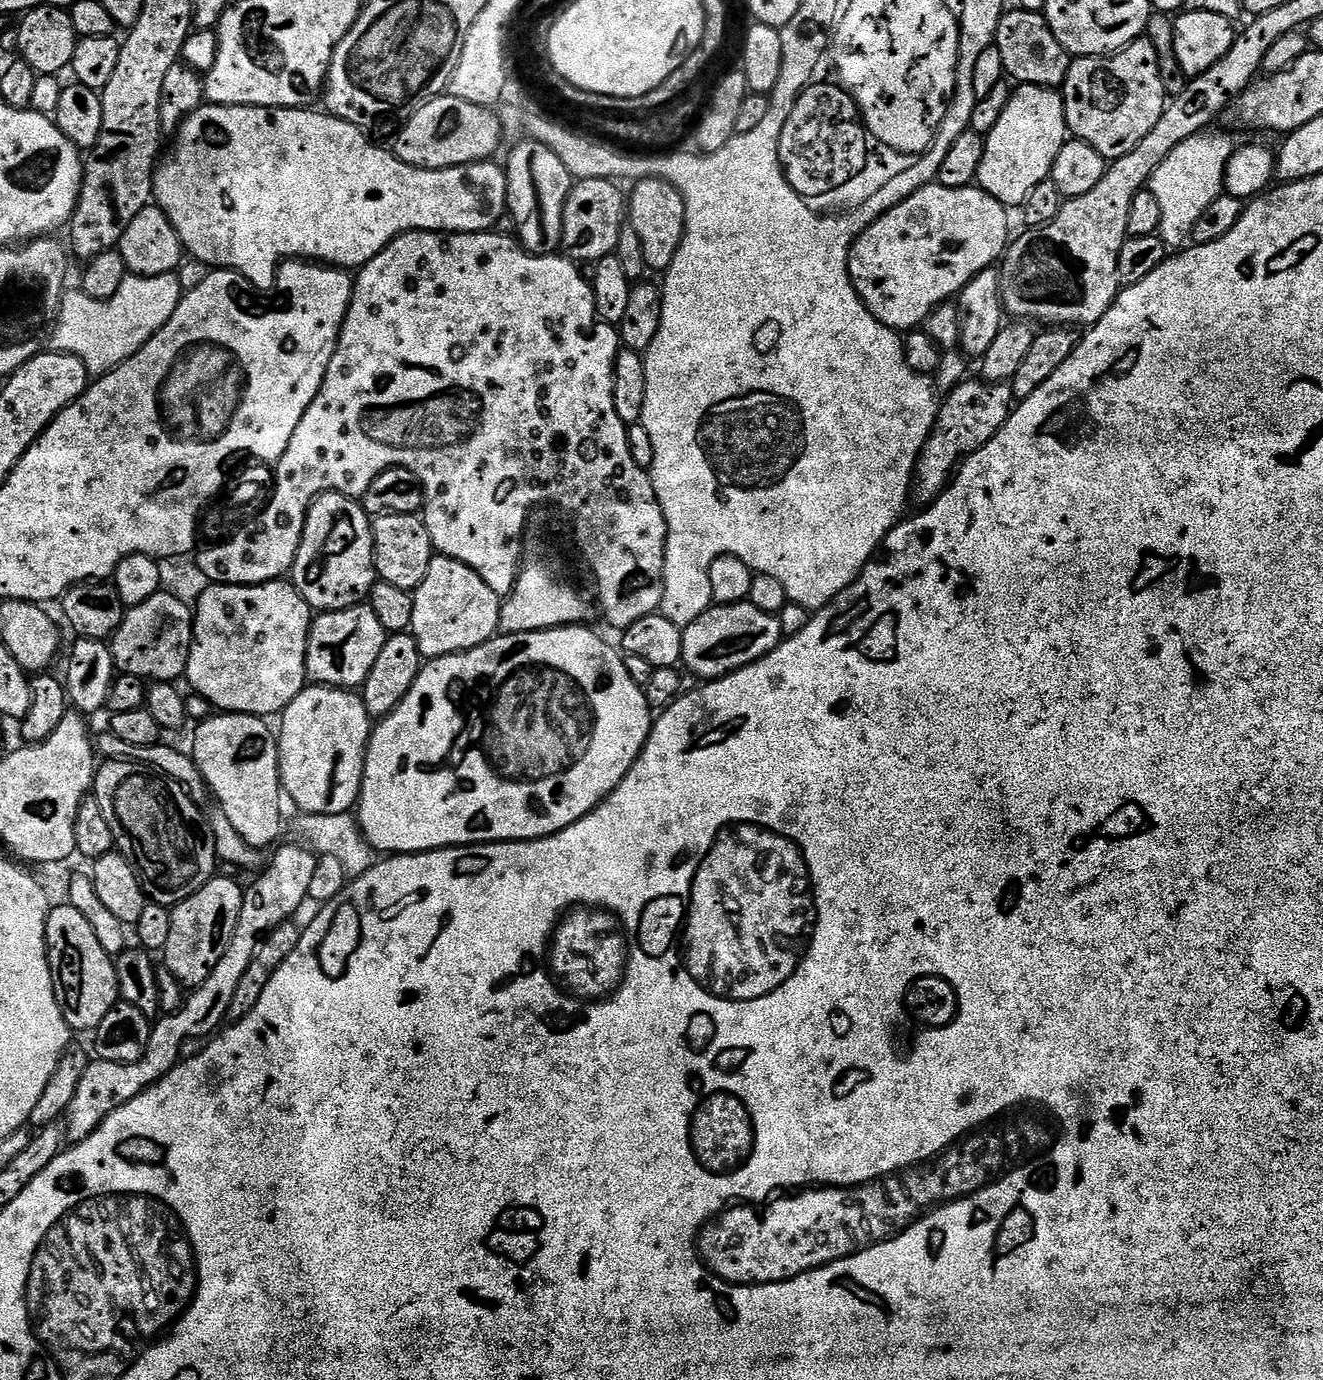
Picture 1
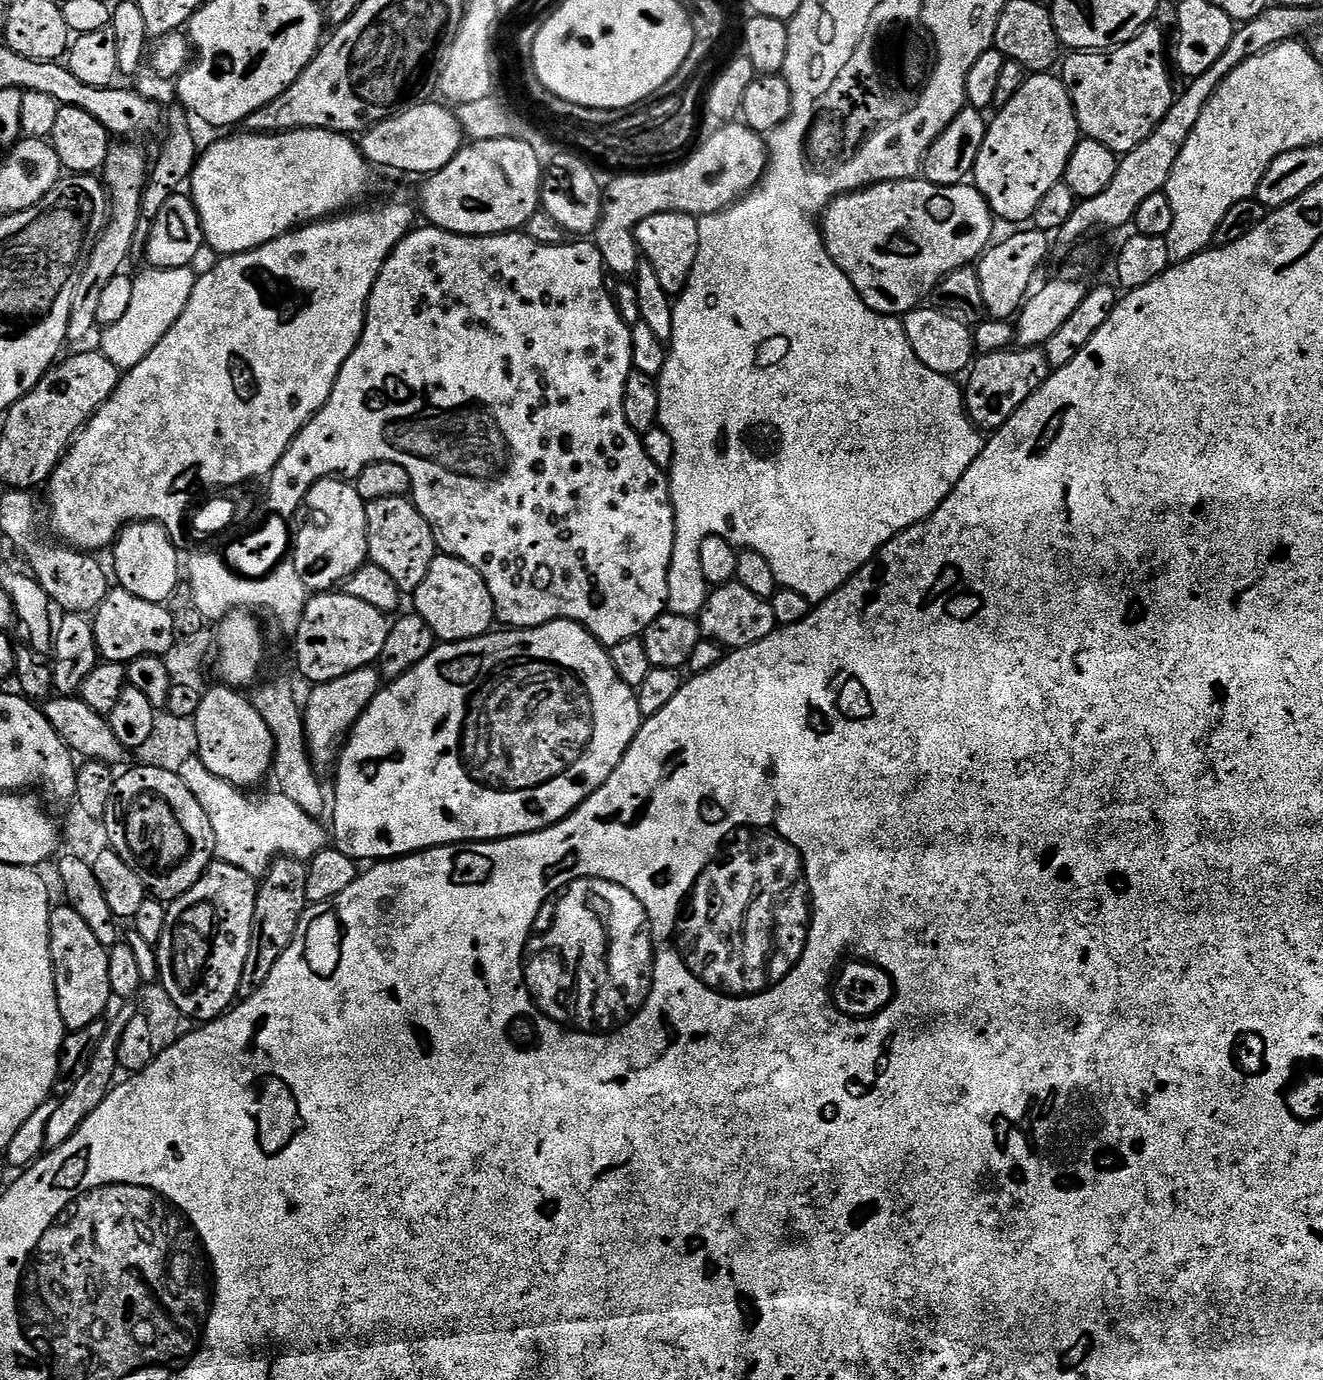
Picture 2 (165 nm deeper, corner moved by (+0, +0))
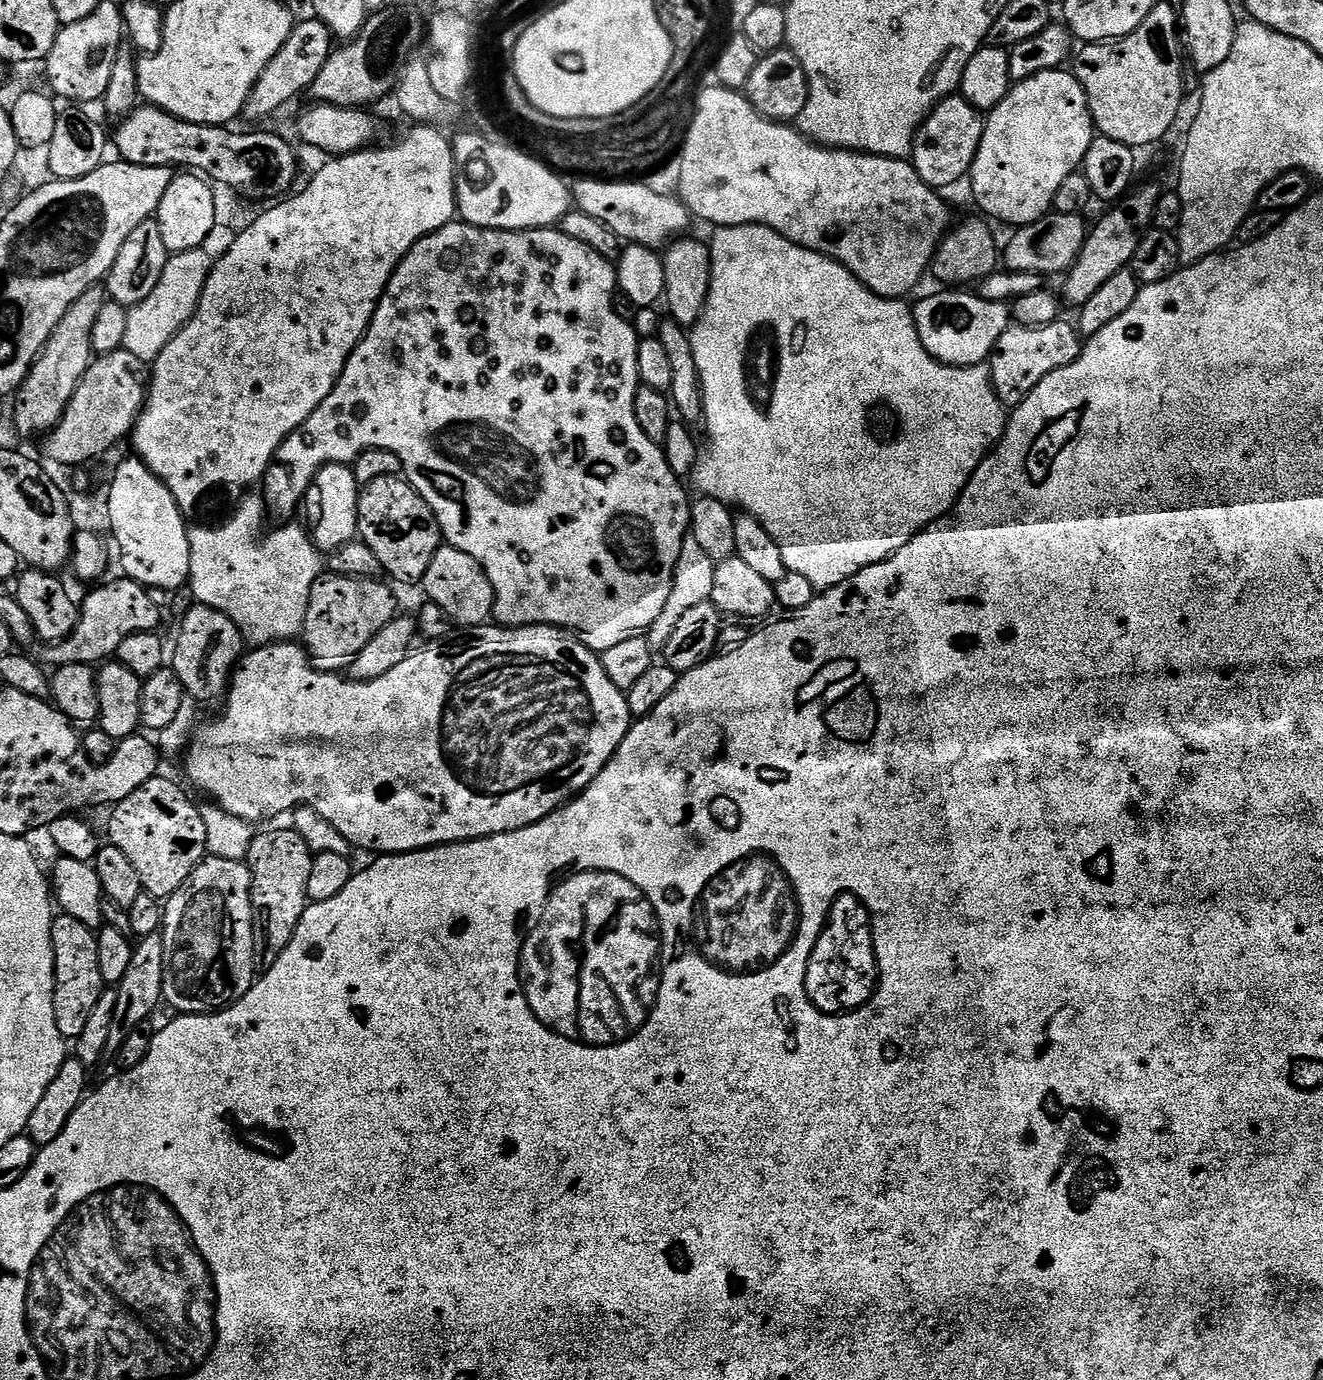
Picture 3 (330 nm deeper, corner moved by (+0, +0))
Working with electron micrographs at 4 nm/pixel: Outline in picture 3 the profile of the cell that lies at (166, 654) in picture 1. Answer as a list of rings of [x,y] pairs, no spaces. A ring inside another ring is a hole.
[[[119,578],[96,588],[80,608],[80,621],[65,640],[53,643],[44,652],[43,663],[61,668],[67,664],[99,665],[115,657],[118,646],[126,638],[143,632],[156,632],[160,624],[160,608],[152,601],[153,593],[136,580]]]

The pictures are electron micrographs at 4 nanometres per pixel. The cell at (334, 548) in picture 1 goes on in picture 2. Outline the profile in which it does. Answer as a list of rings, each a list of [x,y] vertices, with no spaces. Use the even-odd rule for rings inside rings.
[[[329,478],[320,480],[308,491],[306,508],[309,508],[312,513],[308,516],[308,525],[295,533],[294,563],[309,593],[331,592],[337,586],[343,585],[344,581],[353,576],[368,560],[366,502],[358,494],[355,483],[344,478]]]

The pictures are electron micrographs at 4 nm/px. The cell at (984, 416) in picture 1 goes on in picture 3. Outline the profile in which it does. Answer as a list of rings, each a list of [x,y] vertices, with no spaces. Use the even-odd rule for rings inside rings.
[[[1061,318],[1050,326],[1041,328],[1021,328],[1010,326],[998,338],[996,349],[992,352],[988,369],[992,375],[992,385],[996,396],[1005,409],[1017,408],[1024,399],[1054,370],[1070,366],[1080,356],[1082,337],[1075,327],[1072,328]]]

